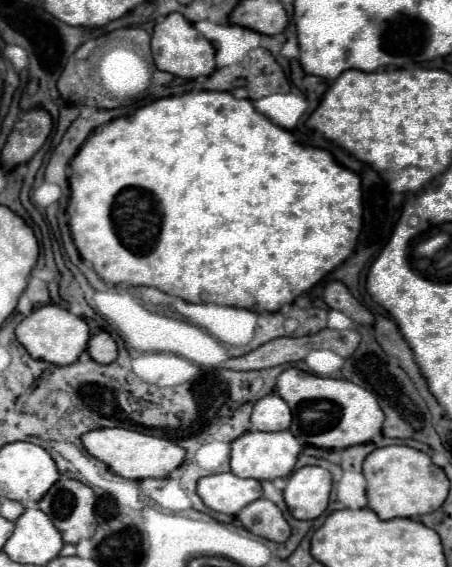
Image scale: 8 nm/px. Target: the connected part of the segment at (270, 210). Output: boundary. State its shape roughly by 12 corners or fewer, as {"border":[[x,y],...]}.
{"border":[[231,92],[91,132],[111,284],[277,312],[349,258],[355,172]]}

